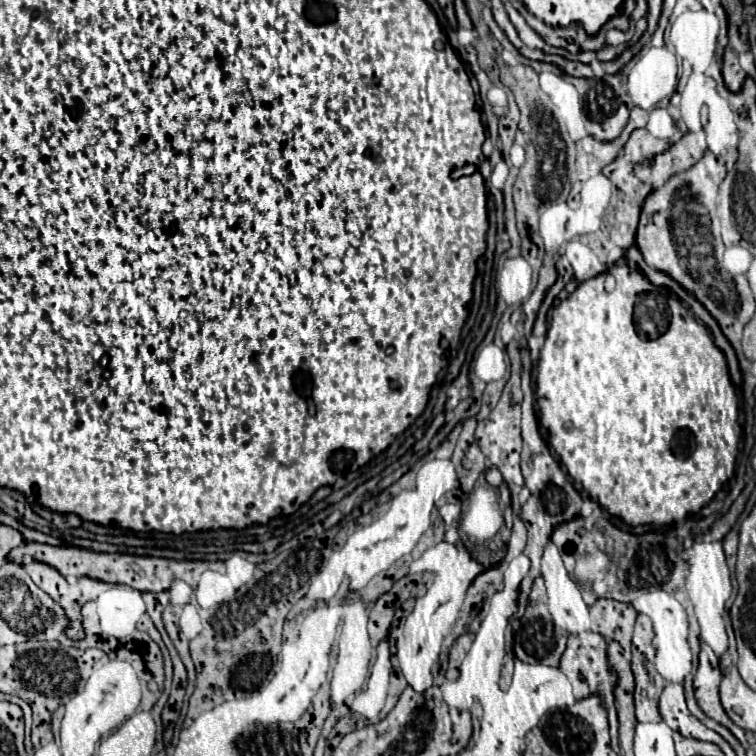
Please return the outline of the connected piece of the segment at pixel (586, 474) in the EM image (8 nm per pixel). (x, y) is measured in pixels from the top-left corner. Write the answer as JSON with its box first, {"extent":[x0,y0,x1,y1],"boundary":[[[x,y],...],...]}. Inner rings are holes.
{"extent":[536,264,742,526],"boundary":[[[626,264],[610,266],[606,272],[586,282],[580,282],[578,288],[572,292],[572,296],[562,300],[552,310],[546,342],[540,350],[540,360],[538,360],[536,396],[538,396],[538,408],[540,408],[540,424],[548,430],[548,442],[554,448],[554,452],[560,456],[570,478],[578,482],[588,492],[590,498],[596,496],[600,506],[610,516],[624,520],[628,526],[644,526],[644,524],[670,526],[678,520],[686,520],[688,516],[700,512],[702,506],[710,504],[716,492],[734,476],[734,461],[731,461],[731,453],[724,436],[728,434],[740,436],[740,432],[736,434],[736,430],[742,430],[742,428],[738,426],[738,400],[736,400],[734,386],[730,382],[726,358],[716,348],[708,328],[692,320],[686,308],[682,306],[682,302],[672,292],[652,286],[648,278],[632,266],[626,266]],[[606,282],[614,282],[614,286],[608,290]]]}

